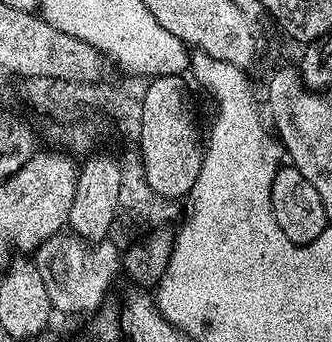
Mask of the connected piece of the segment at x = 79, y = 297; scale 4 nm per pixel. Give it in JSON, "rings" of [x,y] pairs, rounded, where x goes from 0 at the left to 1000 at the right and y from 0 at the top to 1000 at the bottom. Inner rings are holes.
{"rings":[[[184,675],[139,696],[102,731],[102,760],[114,792],[127,801],[127,827],[139,827],[139,863],[151,863],[151,886],[172,918],[181,915],[256,915],[274,921],[304,901],[313,854],[337,833],[337,810],[364,807],[367,740],[334,716],[334,702],[316,699],[277,713],[250,693],[229,690],[214,675]]]}

